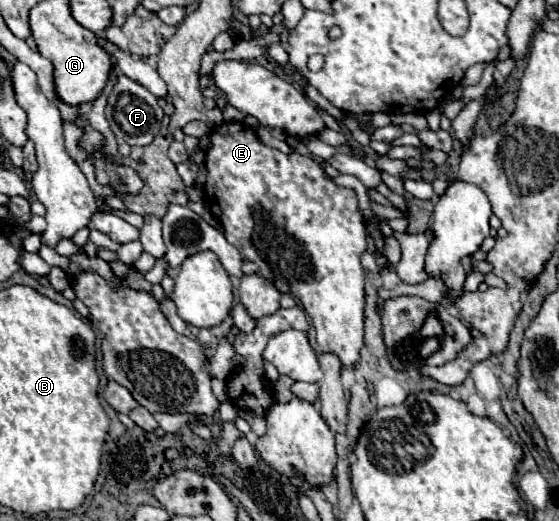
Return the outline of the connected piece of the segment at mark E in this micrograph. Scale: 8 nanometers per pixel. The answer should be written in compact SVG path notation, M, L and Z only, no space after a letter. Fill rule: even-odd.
M222 123L220 127L216 127L210 133L210 139L212 141L210 141L210 147L206 151L208 181L204 185L204 191L206 191L206 201L208 201L214 217L220 219L220 223L222 223L222 227L226 231L226 239L240 251L242 259L248 259L248 261L256 263L262 277L272 281L276 285L276 289L280 289L280 293L292 295L298 301L298 305L306 311L306 315L310 317L310 327L314 331L314 341L310 341L314 351L334 353L344 367L356 365L358 359L360 359L360 349L364 345L364 305L366 305L366 299L364 299L364 269L360 265L360 255L366 251L366 223L364 223L362 211L358 207L356 193L352 189L348 189L348 187L340 187L340 185L332 183L324 175L320 165L316 161L312 161L310 157L304 157L304 155L298 155L298 153L286 155L286 153L282 153L278 149L272 149L272 147L264 145L258 139L256 131L252 133L248 129L248 125L244 125L244 123Z

